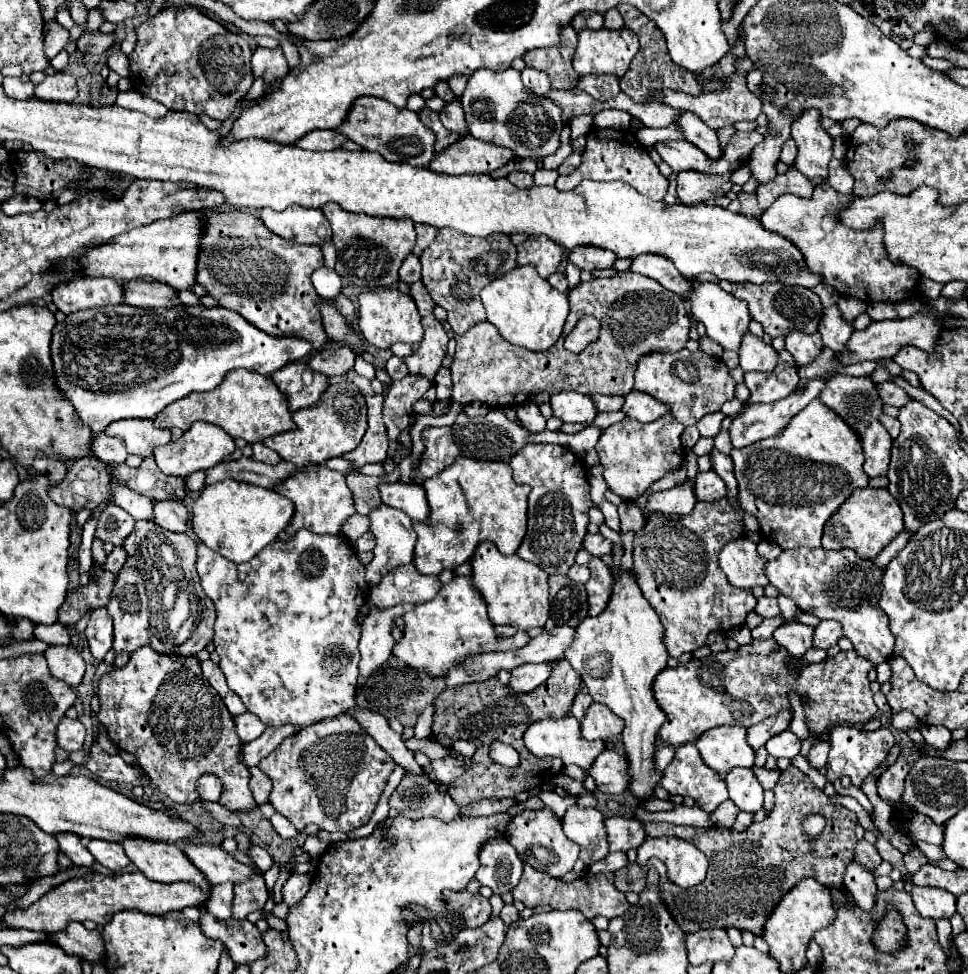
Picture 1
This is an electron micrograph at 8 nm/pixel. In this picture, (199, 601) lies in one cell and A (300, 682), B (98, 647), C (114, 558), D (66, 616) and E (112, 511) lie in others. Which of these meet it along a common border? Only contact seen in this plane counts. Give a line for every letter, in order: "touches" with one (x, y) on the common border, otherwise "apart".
A: touches (205, 593)
B: touches (112, 626)
C: touches (125, 560)
D: touches (112, 590)
E: touches (129, 534)

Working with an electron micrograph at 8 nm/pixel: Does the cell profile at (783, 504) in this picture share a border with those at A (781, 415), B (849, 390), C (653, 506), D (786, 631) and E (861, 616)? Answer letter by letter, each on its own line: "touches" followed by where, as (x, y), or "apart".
A: touches (780, 431)
B: touches (852, 430)
C: apart
D: apart
E: touches (802, 546)

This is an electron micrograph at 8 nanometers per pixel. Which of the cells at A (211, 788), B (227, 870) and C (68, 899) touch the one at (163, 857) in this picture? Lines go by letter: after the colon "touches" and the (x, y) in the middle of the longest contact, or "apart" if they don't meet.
A: apart
B: touches (196, 867)
C: touches (173, 882)

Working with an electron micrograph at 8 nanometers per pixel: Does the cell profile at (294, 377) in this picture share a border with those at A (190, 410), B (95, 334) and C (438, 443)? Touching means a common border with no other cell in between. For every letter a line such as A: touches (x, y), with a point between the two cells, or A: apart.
A: touches (283, 394)
B: touches (283, 366)
C: apart

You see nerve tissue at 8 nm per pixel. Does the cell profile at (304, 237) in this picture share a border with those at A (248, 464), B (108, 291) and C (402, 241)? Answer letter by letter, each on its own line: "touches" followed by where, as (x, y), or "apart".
A: apart
B: apart
C: touches (328, 223)

